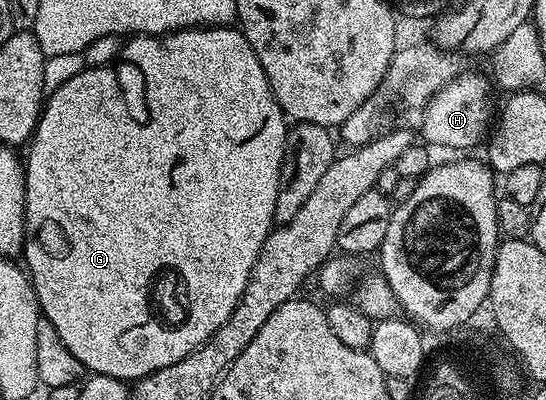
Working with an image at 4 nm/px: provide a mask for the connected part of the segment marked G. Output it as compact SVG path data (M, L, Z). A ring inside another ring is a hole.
M203 26L200 28L182 28L179 32L167 32L165 36L143 36L134 34L123 43L122 55L113 64L104 68L83 67L83 72L78 72L75 76L70 76L54 93L49 93L42 109L42 115L38 117L38 125L34 127L34 134L28 141L30 153L24 156L24 171L26 173L26 197L24 198L24 214L26 215L26 239L22 245L21 255L26 256L25 271L28 273L31 284L34 285L34 298L38 302L41 315L46 316L51 322L51 328L56 334L60 334L60 339L64 346L72 352L83 364L87 373L95 376L111 376L117 380L127 382L137 382L143 380L148 374L156 370L164 370L164 366L172 366L180 362L180 358L188 358L204 342L211 340L228 322L232 310L240 302L244 290L250 281L252 266L256 266L256 258L260 254L260 246L268 238L268 234L275 227L276 221L274 211L276 210L276 198L278 197L278 187L280 186L280 174L282 173L282 159L286 149L286 133L288 131L288 117L276 102L272 94L272 86L264 74L264 66L260 66L260 58L256 58L256 50L248 46L244 34L234 26ZM173 284L190 284L190 316L182 317L182 311L186 304L182 301L182 296L174 292Z

